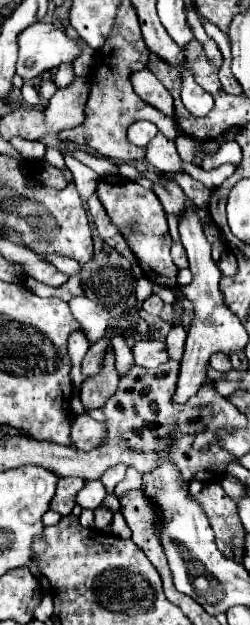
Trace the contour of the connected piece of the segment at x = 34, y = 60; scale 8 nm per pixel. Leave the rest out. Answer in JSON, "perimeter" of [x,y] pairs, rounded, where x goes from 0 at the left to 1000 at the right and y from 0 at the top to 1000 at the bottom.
{"perimeter":[[[136,37],[72,56],[72,120],[120,130],[256,98],[296,98],[320,75],[224,37]]]}

